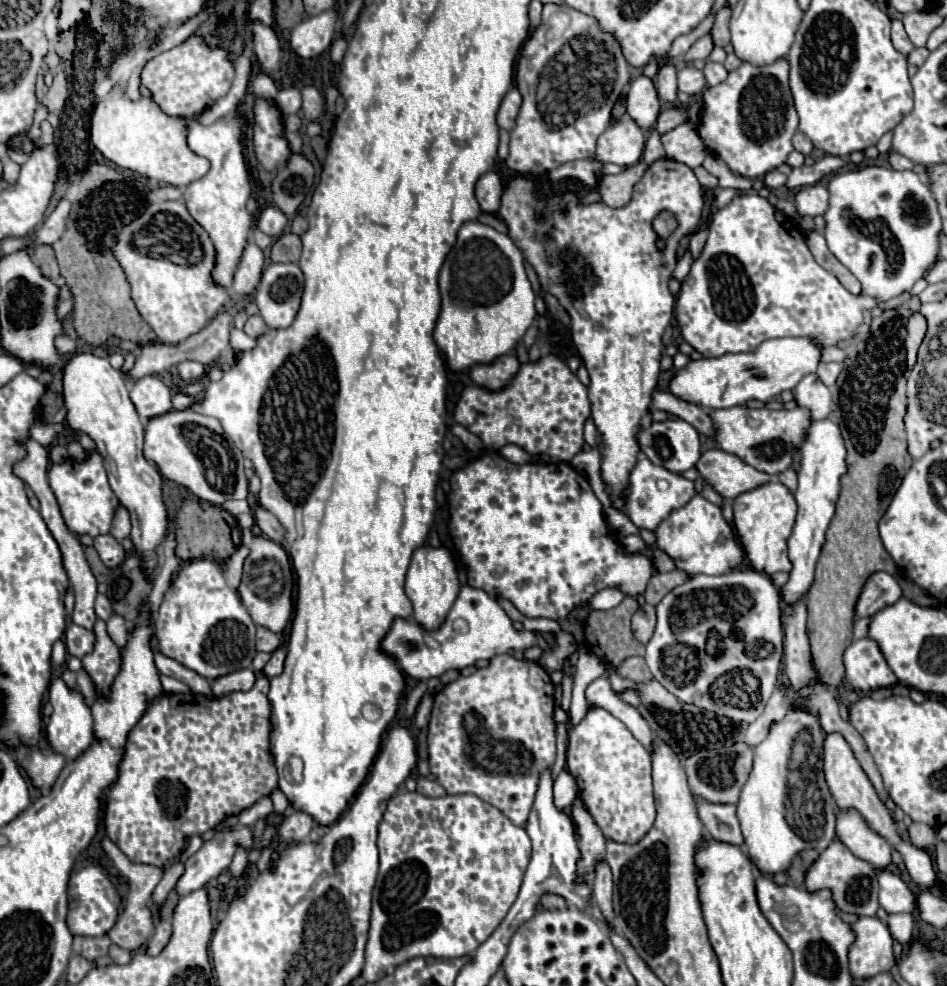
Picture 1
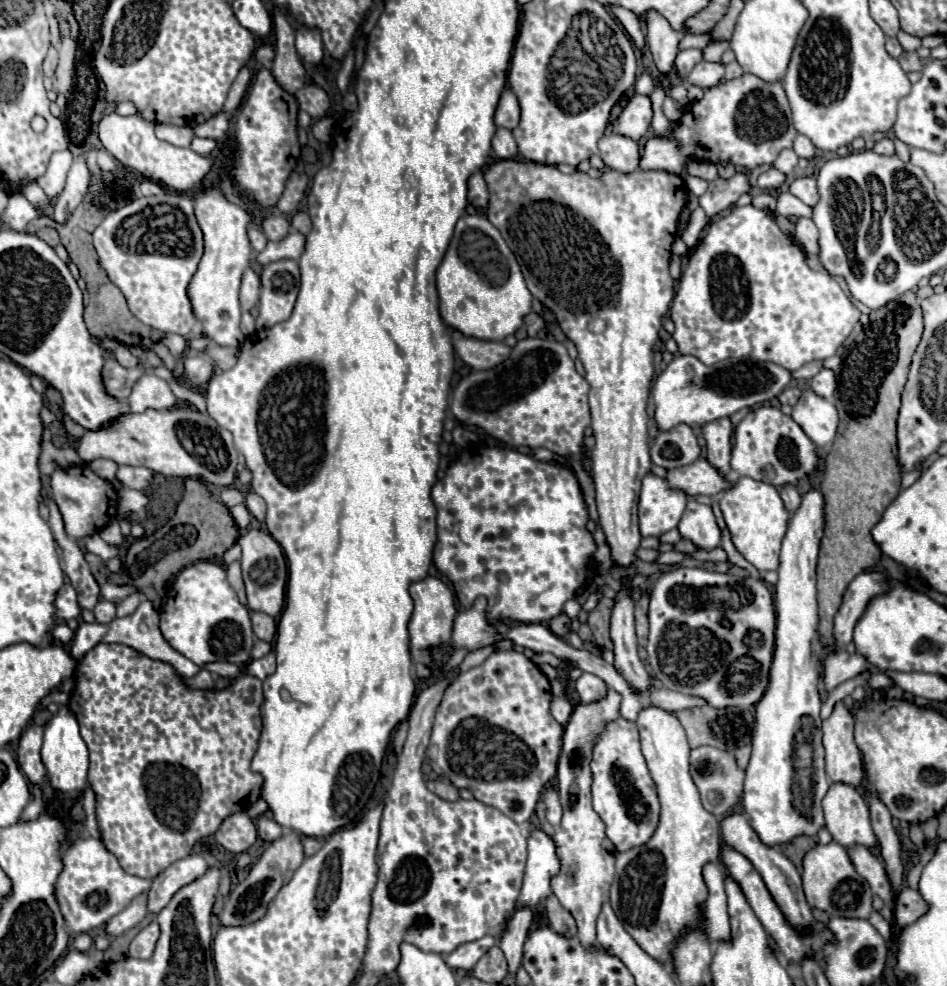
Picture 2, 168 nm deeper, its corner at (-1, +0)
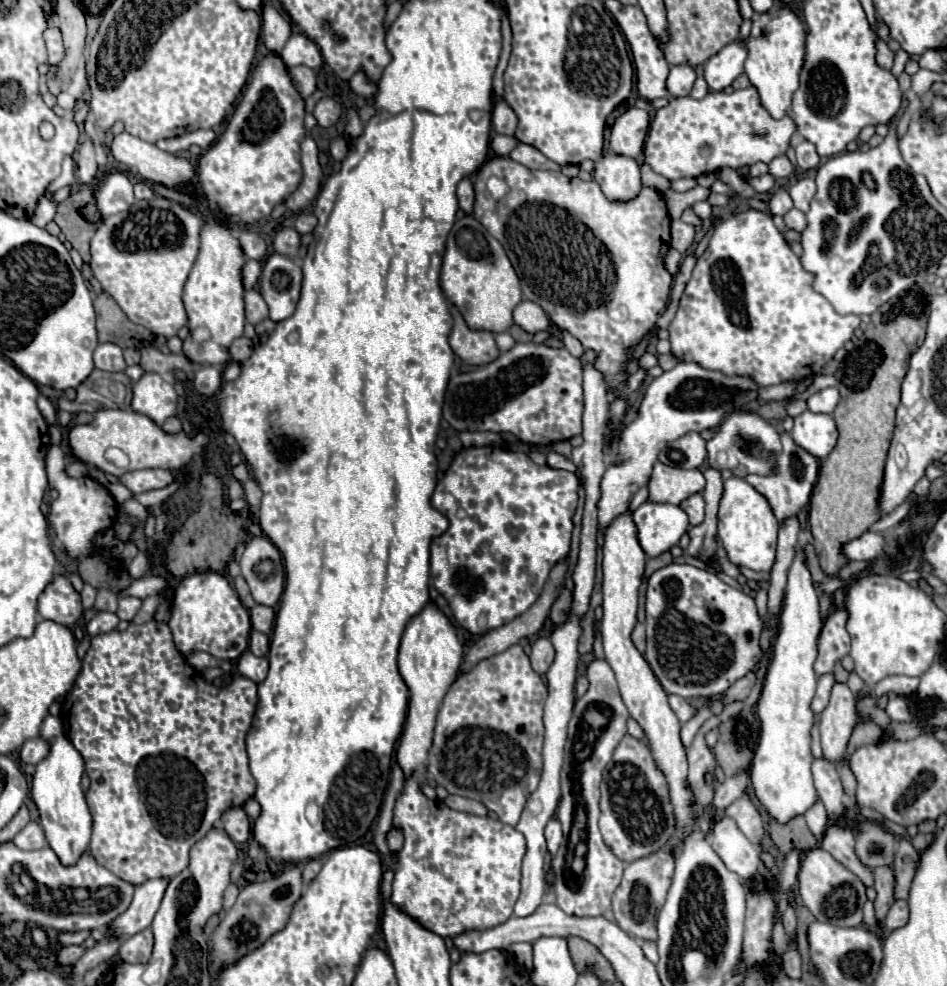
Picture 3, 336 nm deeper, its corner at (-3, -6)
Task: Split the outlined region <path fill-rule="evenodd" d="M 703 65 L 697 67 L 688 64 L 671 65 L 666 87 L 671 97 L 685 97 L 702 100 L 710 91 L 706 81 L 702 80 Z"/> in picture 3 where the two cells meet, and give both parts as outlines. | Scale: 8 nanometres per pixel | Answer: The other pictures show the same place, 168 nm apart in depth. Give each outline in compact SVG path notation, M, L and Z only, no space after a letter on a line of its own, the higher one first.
M688 64L671 65L666 87L671 97L689 96L694 82L697 81L695 67Z
M698 65L695 67L696 74L697 74L697 81L694 82L694 86L692 87L692 90L690 91L690 98L702 100L704 96L707 96L708 92L710 91L708 88L708 85L706 84L706 81L702 80L702 74L703 74L703 65Z

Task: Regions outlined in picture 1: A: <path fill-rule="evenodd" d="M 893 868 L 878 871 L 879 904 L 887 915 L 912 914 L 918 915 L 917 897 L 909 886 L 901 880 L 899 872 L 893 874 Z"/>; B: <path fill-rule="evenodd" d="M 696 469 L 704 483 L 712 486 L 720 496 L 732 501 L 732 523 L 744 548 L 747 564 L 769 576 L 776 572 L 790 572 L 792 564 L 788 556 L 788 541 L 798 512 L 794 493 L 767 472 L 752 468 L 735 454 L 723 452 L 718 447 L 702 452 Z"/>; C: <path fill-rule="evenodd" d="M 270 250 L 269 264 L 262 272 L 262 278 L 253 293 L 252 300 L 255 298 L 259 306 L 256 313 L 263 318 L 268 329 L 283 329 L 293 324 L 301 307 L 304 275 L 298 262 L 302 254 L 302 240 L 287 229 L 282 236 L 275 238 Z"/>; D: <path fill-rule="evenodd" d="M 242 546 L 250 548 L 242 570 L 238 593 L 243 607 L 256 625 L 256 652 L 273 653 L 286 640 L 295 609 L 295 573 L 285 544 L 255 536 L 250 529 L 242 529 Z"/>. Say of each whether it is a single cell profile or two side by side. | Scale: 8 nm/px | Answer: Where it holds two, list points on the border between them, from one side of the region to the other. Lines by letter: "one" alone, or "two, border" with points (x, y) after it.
A: one
B: two, border (773, 479), (748, 491), (743, 491), (732, 501)
C: two, border (269, 262), (283, 262), (297, 263)
D: two, border (256, 627), (260, 625), (275, 633), (284, 635)

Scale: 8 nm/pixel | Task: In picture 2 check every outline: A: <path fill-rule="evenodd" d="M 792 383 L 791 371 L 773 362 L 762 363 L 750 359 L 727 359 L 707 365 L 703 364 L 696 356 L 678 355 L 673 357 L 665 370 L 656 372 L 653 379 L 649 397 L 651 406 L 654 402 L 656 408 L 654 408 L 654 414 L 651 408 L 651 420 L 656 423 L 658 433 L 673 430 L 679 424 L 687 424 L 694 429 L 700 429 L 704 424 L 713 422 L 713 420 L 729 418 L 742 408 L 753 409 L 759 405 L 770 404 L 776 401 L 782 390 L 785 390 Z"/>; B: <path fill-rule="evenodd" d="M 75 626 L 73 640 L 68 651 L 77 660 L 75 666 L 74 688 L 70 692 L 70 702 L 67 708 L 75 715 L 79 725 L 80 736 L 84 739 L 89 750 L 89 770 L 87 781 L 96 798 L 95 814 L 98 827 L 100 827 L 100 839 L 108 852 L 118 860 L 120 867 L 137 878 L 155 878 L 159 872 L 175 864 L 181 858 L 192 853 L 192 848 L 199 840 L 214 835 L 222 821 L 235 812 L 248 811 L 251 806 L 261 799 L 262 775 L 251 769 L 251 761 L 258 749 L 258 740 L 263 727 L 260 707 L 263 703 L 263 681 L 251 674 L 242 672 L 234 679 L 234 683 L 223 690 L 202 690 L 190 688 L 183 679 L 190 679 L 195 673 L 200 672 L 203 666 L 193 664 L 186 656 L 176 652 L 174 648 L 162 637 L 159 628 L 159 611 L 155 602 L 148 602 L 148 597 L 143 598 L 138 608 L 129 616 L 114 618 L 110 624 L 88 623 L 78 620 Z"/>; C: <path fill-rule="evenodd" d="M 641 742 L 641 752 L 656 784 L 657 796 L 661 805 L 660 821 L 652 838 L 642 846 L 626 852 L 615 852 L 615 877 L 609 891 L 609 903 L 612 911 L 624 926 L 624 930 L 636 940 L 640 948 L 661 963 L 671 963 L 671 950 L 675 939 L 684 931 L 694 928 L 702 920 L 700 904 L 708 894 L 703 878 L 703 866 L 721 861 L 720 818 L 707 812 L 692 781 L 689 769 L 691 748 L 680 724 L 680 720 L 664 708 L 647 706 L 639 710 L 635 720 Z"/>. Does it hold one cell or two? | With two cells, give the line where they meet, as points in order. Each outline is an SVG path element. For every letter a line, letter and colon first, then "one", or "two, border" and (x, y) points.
A: one
B: two, border (77, 661), (99, 642), (124, 643), (154, 659), (167, 661), (183, 678)
C: one

